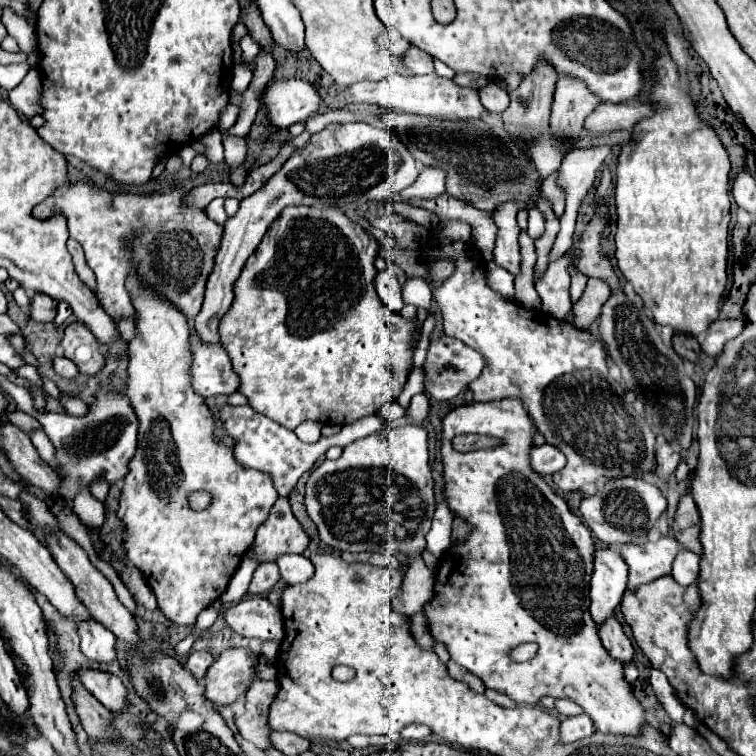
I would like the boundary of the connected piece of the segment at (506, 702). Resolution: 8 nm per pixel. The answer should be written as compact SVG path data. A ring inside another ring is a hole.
M486 689L486 697L492 699L494 703L498 703L500 707L514 707L516 705L506 693L500 693L500 691L494 691L494 689Z

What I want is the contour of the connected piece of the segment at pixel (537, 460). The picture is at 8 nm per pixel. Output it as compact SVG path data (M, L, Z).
M540 445L540 447L530 449L530 467L538 475L552 475L552 473L564 469L564 463L566 463L566 459L560 451L556 451L556 447Z

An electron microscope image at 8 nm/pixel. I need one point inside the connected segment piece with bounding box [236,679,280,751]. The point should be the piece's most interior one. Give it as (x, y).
(253, 725)

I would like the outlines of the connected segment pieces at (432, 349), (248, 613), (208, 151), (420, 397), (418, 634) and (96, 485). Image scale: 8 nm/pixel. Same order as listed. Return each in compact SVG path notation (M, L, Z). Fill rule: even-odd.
M442 335L438 339L430 341L430 347L426 351L426 361L422 365L422 371L426 375L424 389L434 397L436 401L448 401L454 399L470 381L474 381L482 371L482 355L478 351L472 351L458 339L452 339L448 335Z
M250 597L242 599L240 603L228 607L224 611L224 617L228 625L252 639L262 639L262 641L276 641L280 643L284 639L284 619L280 613L280 607L270 603L266 597Z
M212 129L208 131L208 135L200 137L200 141L204 145L204 157L208 159L208 163L220 163L224 157L222 157L222 133Z
M424 393L414 395L412 401L410 401L410 407L408 407L406 415L404 415L406 423L416 423L416 425L420 425L420 423L428 417L428 409L430 409L430 405L428 405L426 395L424 395Z
M420 609L412 619L414 619L414 623L412 623L412 635L414 635L414 639L420 641L422 647L432 649L434 639L432 639L432 635L430 635L430 629L428 629L428 623L426 623L424 609Z
M104 479L92 481L92 485L90 485L90 491L92 491L92 495L94 495L96 499L100 499L100 501L104 501L104 499L106 499L106 495L108 495L108 489L110 489L110 485L108 485Z

